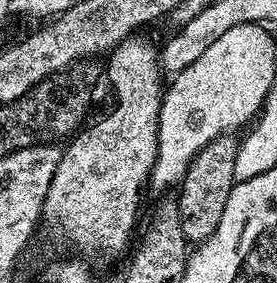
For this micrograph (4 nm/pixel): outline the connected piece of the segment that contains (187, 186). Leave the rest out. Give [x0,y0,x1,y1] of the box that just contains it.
[176,135,239,243]

